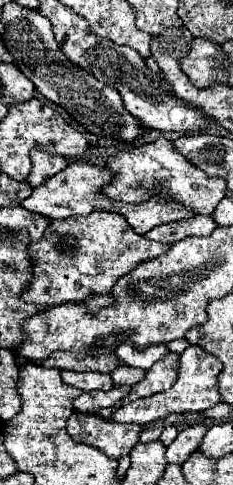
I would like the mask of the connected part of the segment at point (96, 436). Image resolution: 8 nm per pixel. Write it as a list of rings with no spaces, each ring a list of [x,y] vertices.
[[[74,411],[68,419],[68,433],[74,441],[96,447],[104,455],[112,459],[120,459],[132,451],[132,447],[138,443],[142,425],[122,425],[122,423],[110,423],[102,417],[84,415]]]

